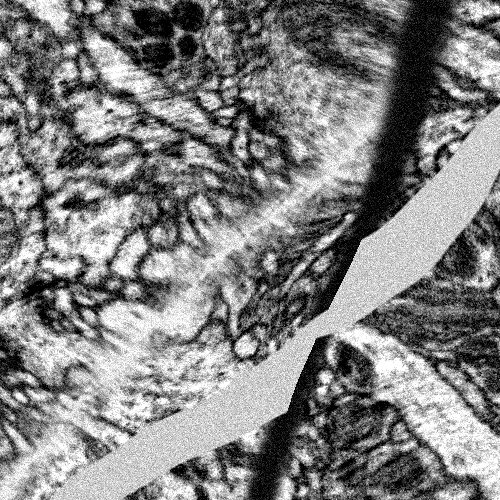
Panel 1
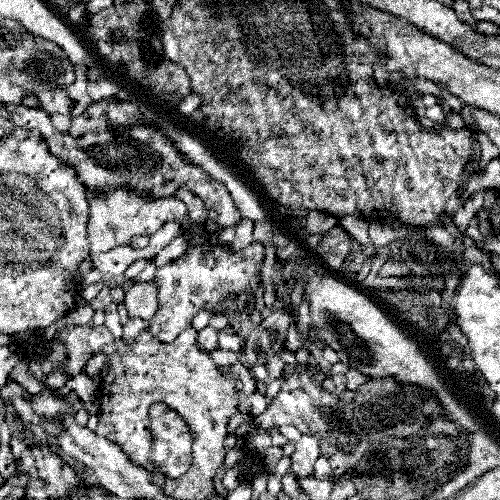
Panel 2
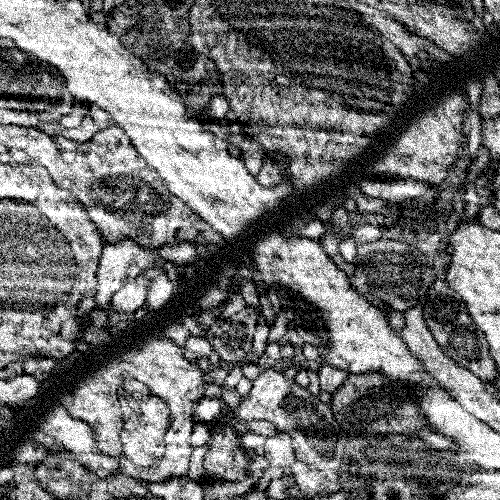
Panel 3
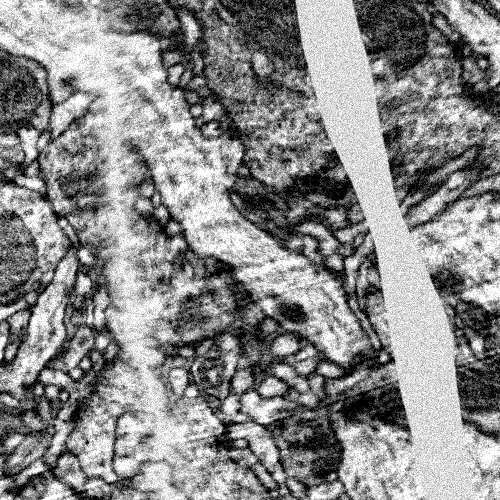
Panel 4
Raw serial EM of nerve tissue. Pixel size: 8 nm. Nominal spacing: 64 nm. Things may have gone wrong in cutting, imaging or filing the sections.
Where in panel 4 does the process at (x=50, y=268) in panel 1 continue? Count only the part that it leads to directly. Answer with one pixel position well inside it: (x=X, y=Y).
(x=83, y=285)

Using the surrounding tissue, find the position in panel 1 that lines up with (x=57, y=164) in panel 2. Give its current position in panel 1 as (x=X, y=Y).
(x=25, y=171)

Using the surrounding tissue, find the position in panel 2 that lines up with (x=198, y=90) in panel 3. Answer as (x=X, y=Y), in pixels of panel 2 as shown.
(x=164, y=90)

